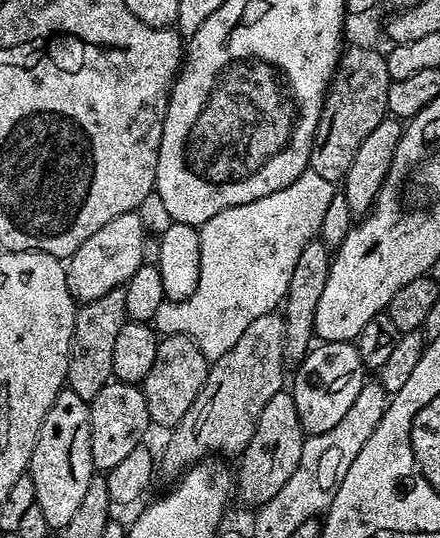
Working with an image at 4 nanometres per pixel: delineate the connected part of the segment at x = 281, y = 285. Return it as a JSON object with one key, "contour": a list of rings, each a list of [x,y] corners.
{"contour":[[[307,170],[299,174],[299,178],[291,182],[291,186],[275,190],[275,194],[267,194],[267,198],[255,198],[255,202],[231,206],[215,214],[215,218],[211,218],[199,228],[202,262],[198,289],[185,301],[166,299],[165,303],[159,306],[159,310],[155,310],[155,318],[151,322],[153,327],[166,336],[190,336],[210,362],[227,354],[227,350],[231,350],[231,346],[239,342],[243,330],[247,330],[247,326],[251,326],[255,318],[263,318],[263,314],[277,312],[282,307],[287,286],[291,286],[295,261],[299,259],[303,246],[307,246],[307,242],[314,240],[320,233],[323,218],[334,195],[334,181]]]}

